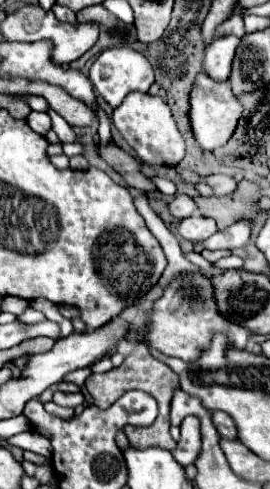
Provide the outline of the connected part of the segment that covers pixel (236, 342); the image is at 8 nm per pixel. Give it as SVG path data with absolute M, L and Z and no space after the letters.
M182 273L164 289L164 295L154 303L152 325L142 335L142 339L146 339L152 347L160 349L164 355L178 357L182 361L198 361L202 349L206 349L208 343L212 343L212 337L216 333L226 335L228 347L232 349L246 349L246 341L250 335L248 329L242 329L240 325L226 321L216 311L212 285L208 277L204 277L202 273Z

